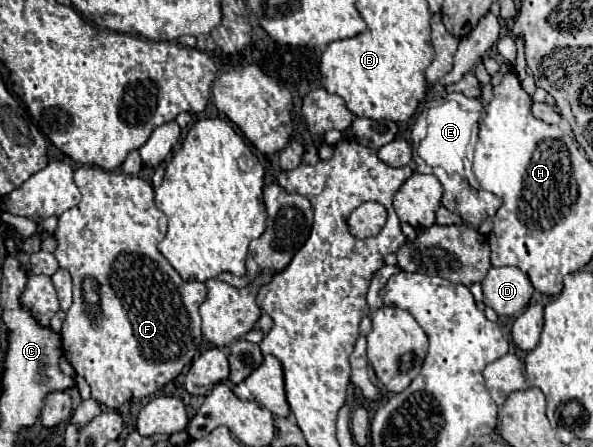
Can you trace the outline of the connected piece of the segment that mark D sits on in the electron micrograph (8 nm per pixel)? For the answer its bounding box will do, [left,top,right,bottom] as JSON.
[482,267,534,317]

